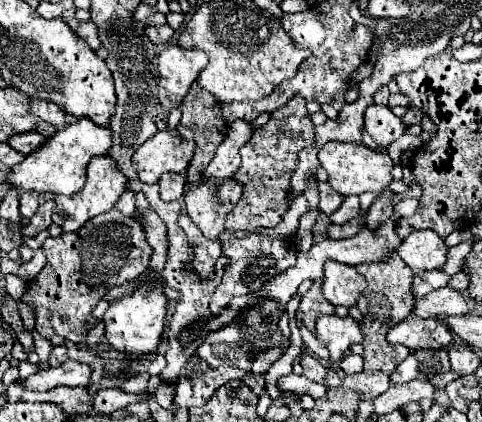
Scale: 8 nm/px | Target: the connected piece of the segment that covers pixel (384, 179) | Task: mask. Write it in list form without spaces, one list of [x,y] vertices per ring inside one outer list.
[[[331,141],[327,143],[321,153],[319,153],[319,161],[323,165],[323,169],[329,173],[329,185],[341,193],[343,197],[349,195],[361,195],[365,191],[373,191],[373,193],[381,193],[383,189],[389,187],[389,183],[393,181],[391,169],[393,169],[393,161],[387,153],[383,151],[373,151],[369,147],[365,147],[363,143],[343,143],[343,141]]]

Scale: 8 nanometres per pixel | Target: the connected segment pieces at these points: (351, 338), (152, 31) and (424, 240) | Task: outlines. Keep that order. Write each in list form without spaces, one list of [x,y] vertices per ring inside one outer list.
[[[329,317],[327,331],[317,331],[317,335],[329,349],[331,357],[343,357],[347,347],[353,343],[363,343],[365,339],[361,325],[353,317]]]
[[[163,25],[163,27],[147,27],[145,33],[155,45],[159,45],[159,43],[167,43],[175,31],[169,25]]]
[[[421,229],[413,231],[399,247],[401,259],[411,267],[413,273],[423,269],[441,269],[447,263],[447,243],[435,231]]]

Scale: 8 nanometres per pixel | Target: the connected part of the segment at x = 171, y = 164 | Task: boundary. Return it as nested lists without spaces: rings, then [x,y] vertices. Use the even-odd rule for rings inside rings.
[[[159,131],[133,153],[133,169],[143,183],[157,183],[163,173],[183,173],[195,153],[195,143],[175,131]]]

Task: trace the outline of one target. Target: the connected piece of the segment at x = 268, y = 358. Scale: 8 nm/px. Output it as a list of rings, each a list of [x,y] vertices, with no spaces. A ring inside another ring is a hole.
[[[277,347],[273,350],[262,354],[253,361],[251,371],[255,375],[266,373],[270,365],[273,364],[279,358],[281,358],[284,355],[284,353],[285,351],[282,348]]]

